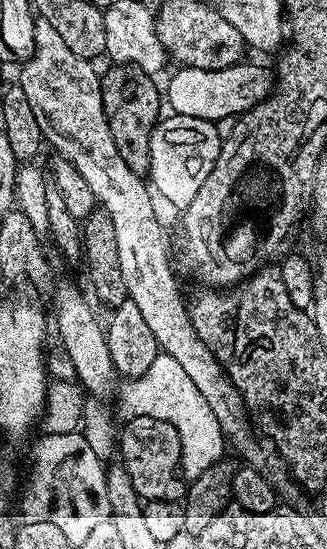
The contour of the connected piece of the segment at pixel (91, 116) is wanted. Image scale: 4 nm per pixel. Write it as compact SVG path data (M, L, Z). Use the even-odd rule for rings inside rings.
M37 19L36 49L28 60L23 61L21 68L24 69L20 72L18 86L34 109L34 118L38 118L38 126L45 141L49 145L52 143L60 151L57 153L69 160L78 174L82 174L82 178L86 178L86 186L90 186L96 196L97 205L110 214L128 298L138 305L146 318L159 344L159 351L174 358L174 362L178 362L178 366L190 374L194 386L198 386L198 394L202 394L214 412L225 437L230 438L231 445L233 442L244 456L243 461L265 474L283 503L286 501L290 506L299 505L296 503L304 495L303 489L293 480L279 453L259 438L250 423L241 392L228 379L228 371L218 362L210 346L198 338L198 330L194 330L189 305L186 300L184 304L180 284L172 270L172 260L168 257L168 238L152 205L153 193L145 177L126 166L114 142L100 93L102 76L99 71L96 73L96 66L93 61L78 58L78 54L74 54L74 50L62 42L62 37L55 32L54 26L50 26L50 22Z

